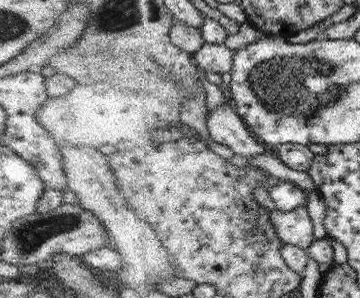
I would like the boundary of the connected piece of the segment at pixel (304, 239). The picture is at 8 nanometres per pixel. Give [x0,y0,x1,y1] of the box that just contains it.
[273,204,316,249]

